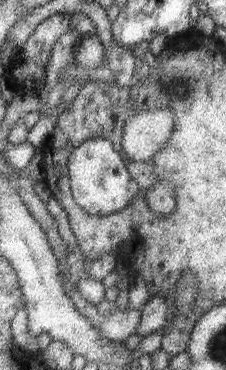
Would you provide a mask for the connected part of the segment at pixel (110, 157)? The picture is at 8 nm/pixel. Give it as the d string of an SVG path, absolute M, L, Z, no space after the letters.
M95 137L85 141L70 156L68 167L74 197L91 214L105 216L127 209L140 191L137 179L133 178L112 140Z

